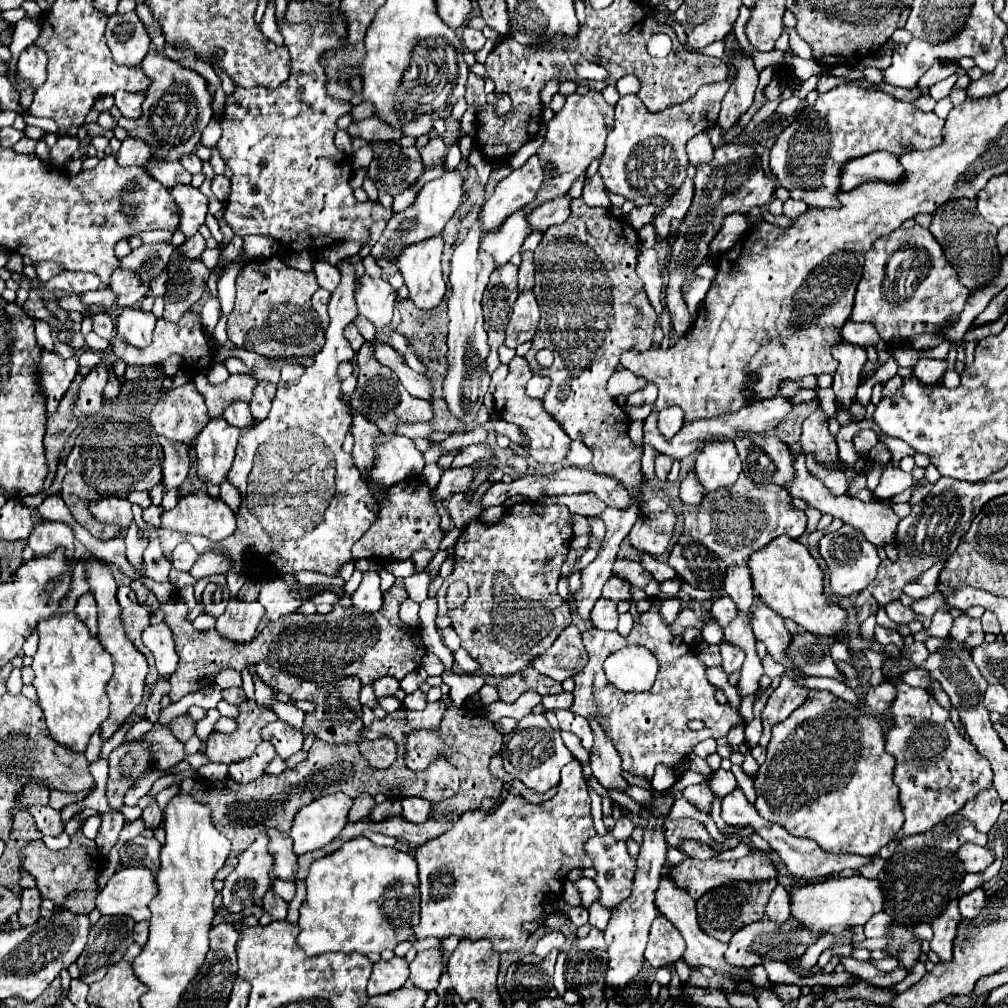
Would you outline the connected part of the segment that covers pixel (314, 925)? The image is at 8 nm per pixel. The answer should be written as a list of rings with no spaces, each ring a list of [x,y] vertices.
[[[357,836],[353,840],[347,840],[337,852],[325,856],[325,858],[319,858],[311,864],[311,870],[305,878],[305,884],[307,884],[307,898],[303,900],[301,908],[299,908],[299,928],[301,928],[301,934],[297,936],[297,944],[309,954],[309,956],[315,956],[315,954],[323,954],[323,952],[345,952],[345,954],[351,954],[351,952],[359,952],[359,954],[369,954],[369,952],[381,952],[385,948],[395,948],[395,944],[407,940],[411,934],[413,934],[413,926],[419,922],[419,878],[417,878],[417,862],[415,862],[415,856],[413,854],[403,854],[395,848],[385,848],[385,846],[375,846],[371,840],[363,838],[363,836]]]

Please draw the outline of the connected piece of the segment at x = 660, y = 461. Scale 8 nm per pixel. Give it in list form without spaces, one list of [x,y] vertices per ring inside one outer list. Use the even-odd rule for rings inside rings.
[[[657,454],[657,458],[655,458],[655,476],[659,480],[665,480],[667,474],[669,474],[669,470],[671,470],[671,466],[673,466],[673,458],[671,456]]]

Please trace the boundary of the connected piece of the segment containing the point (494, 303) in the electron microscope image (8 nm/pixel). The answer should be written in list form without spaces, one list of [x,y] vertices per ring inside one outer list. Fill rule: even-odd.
[[[505,264],[501,270],[497,268],[491,274],[491,282],[483,294],[483,314],[485,314],[485,328],[489,334],[491,354],[487,358],[487,370],[495,372],[499,366],[497,348],[505,340],[505,328],[509,322],[509,312],[517,298],[517,266]]]

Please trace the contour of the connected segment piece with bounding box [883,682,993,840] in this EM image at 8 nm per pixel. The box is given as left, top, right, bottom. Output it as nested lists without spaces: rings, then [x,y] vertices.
[[[903,682],[897,684],[897,698],[883,720],[895,720],[895,728],[887,728],[885,750],[897,758],[895,782],[901,790],[901,808],[905,814],[903,826],[893,836],[895,840],[933,828],[933,824],[945,820],[949,814],[959,812],[985,786],[991,786],[993,774],[989,762],[957,732],[949,712],[927,690],[911,688]]]

